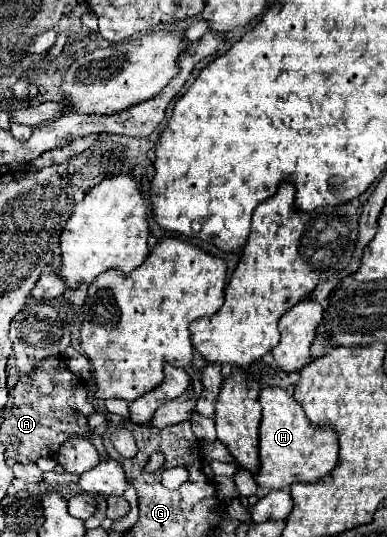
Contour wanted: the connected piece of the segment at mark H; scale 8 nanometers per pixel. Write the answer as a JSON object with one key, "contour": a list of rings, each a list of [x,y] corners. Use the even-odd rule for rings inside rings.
{"contour":[[[263,388],[259,394],[263,420],[259,426],[259,470],[253,480],[265,490],[283,490],[293,482],[315,484],[337,464],[337,436],[333,430],[313,428],[301,404],[283,388]]]}

